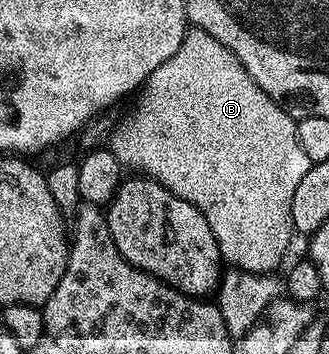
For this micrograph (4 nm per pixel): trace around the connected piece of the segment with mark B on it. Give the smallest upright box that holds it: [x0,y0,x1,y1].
[109,27,312,275]

